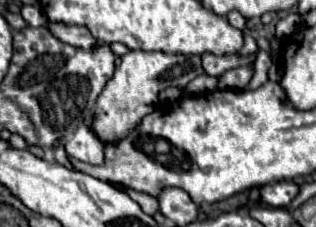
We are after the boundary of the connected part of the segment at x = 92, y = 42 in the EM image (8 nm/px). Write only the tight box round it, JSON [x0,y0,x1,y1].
[47,22,103,50]

